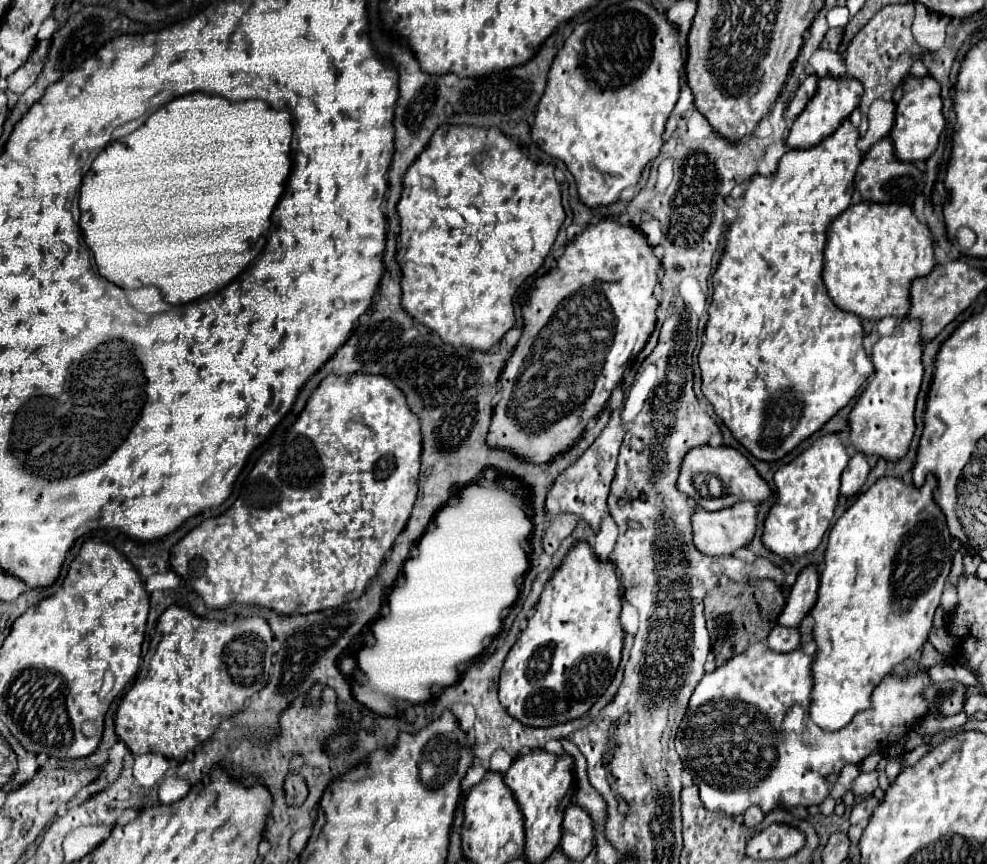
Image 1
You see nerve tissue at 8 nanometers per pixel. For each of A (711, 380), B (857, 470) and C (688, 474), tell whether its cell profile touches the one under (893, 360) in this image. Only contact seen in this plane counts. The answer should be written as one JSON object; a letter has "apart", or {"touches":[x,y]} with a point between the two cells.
{"A":{"touches":[869,378]},"B":{"touches":[862,453]},"C":"apart"}

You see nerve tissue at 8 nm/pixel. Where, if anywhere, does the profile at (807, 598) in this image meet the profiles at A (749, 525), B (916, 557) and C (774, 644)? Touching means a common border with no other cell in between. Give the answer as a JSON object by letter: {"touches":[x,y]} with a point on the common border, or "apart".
{"A":"apart","B":{"touches":[817,590]},"C":{"touches":[787,627]}}

